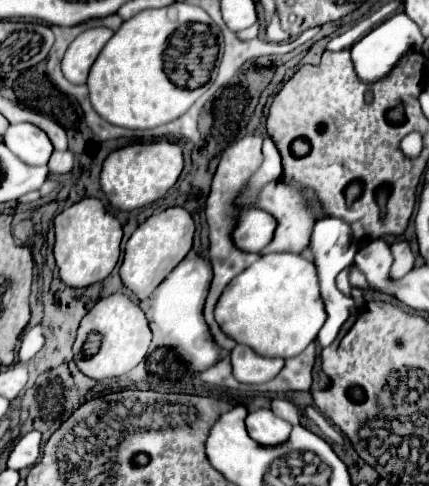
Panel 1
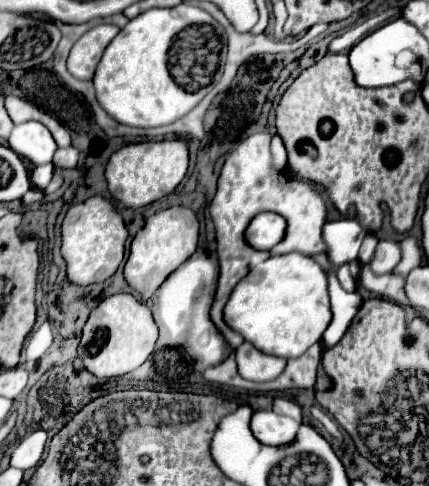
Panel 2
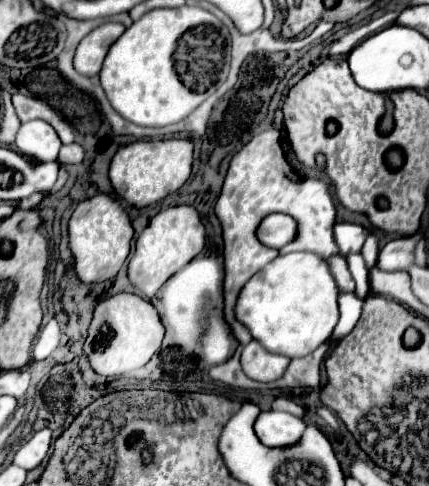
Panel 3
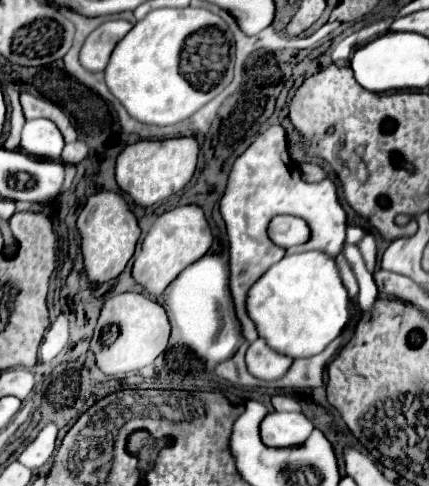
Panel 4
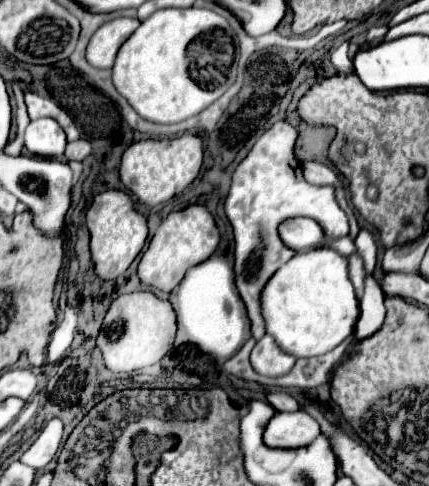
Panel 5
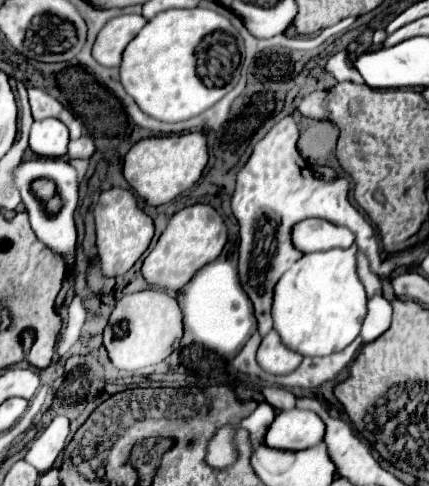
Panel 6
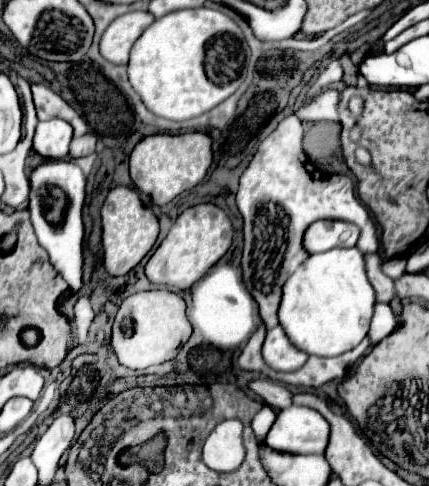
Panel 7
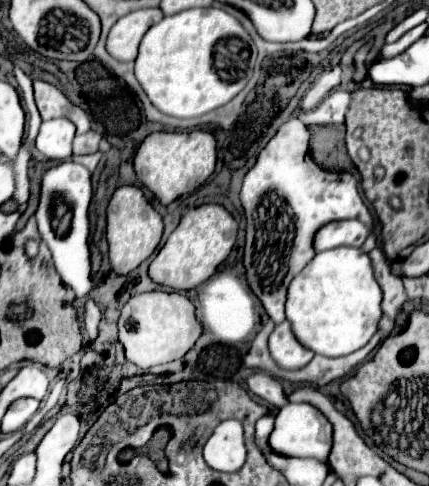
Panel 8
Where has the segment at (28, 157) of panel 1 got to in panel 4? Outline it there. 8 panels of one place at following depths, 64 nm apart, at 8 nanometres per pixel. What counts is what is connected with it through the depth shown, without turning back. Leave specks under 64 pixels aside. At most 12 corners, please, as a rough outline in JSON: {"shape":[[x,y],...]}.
{"shape":[[28,120],[20,150],[58,160],[64,148],[60,130],[50,120]]}

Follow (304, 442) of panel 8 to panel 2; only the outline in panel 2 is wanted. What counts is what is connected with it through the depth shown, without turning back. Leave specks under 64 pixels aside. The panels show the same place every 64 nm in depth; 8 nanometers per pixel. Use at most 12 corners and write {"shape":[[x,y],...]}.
{"shape":[[272,410],[252,414],[250,430],[266,446],[292,442],[296,420]]}

